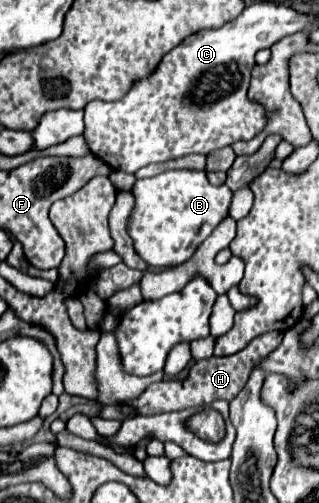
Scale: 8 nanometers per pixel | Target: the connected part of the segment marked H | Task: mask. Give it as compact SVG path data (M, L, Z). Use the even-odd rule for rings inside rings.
M267 332L263 336L257 336L241 352L237 352L233 356L223 356L223 358L211 356L209 360L195 362L191 366L191 372L189 372L189 376L185 380L161 380L157 384L151 384L137 398L127 400L125 404L131 406L137 412L137 416L151 416L151 414L173 412L173 410L181 410L181 408L209 406L213 400L227 400L227 402L231 402L241 392L241 388L247 384L249 374L253 372L253 368L265 356L269 356L281 344L281 340L283 340L281 332Z

